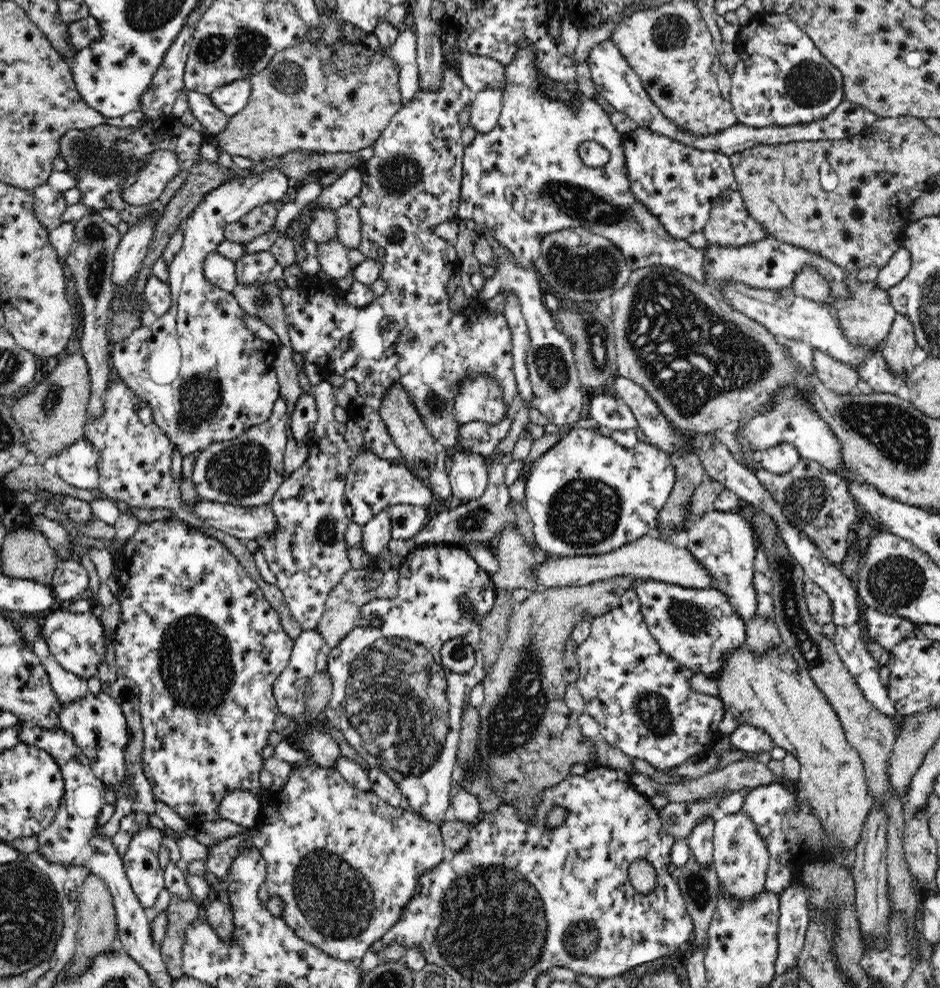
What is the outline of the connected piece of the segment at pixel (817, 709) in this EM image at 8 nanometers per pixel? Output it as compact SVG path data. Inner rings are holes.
M744 642L740 646L733 648L731 651L726 651L723 655L720 655L719 661L721 664L721 669L719 670L717 675L710 675L706 673L695 673L692 676L692 678L690 678L690 685L692 685L694 689L698 689L698 691L700 692L708 693L709 695L715 696L716 698L720 698L720 700L722 700L724 705L730 705L730 709L732 709L732 715L738 715L738 718L740 718L741 720L740 724L738 725L741 725L742 723L748 723L758 728L761 728L762 730L766 731L769 734L769 737L773 741L774 746L780 746L780 748L785 748L788 753L792 753L794 756L796 756L796 758L798 758L798 760L800 761L800 765L801 765L801 774L800 774L800 777L798 778L798 785L804 787L804 791L806 791L806 797L810 799L810 805L814 807L814 814L820 815L820 817L822 817L822 823L824 823L824 827L826 827L826 831L828 831L828 835L832 837L832 841L842 841L842 845L844 845L844 847L854 847L855 844L857 843L857 840L859 839L860 833L862 832L862 825L863 825L864 819L866 818L868 811L871 809L871 806L873 805L873 802L875 801L874 793L872 793L872 791L870 791L870 787L868 787L868 781L866 781L865 767L864 767L864 761L862 761L862 757L860 757L859 752L856 749L854 749L854 747L847 741L843 726L841 725L841 722L839 721L836 711L831 707L831 704L826 700L824 693L816 686L816 683L812 680L812 677L809 675L809 672L805 670L804 668L800 668L800 666L796 662L796 659L789 658L788 653L780 653L780 649L778 648L778 645L772 647L771 649L768 649L767 651L762 651L761 653L758 653L758 651L752 651L752 649L750 649L750 646L746 645L746 642Z

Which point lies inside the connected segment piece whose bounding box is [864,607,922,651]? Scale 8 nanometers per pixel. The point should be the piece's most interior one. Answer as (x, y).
(887, 629)

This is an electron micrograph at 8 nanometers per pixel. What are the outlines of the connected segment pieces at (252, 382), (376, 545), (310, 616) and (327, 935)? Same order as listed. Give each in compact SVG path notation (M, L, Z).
M268 170L259 175L246 177L238 180L226 181L224 184L211 188L202 198L201 201L196 204L194 210L189 214L189 217L185 219L182 224L183 242L180 250L174 254L172 260L168 263L168 280L169 288L171 291L171 306L170 312L166 312L164 316L160 316L149 326L140 326L126 340L114 344L114 351L111 352L112 362L116 368L116 374L134 394L141 400L142 404L145 404L152 411L153 423L162 431L166 433L169 442L172 443L173 450L179 452L180 456L184 459L186 456L196 455L206 448L210 448L212 444L218 444L220 442L226 442L226 440L234 440L238 436L242 436L248 428L252 428L257 424L262 424L268 420L271 415L272 407L277 396L280 395L280 385L278 382L275 362L277 358L277 349L264 339L258 338L257 334L248 327L246 319L244 319L244 309L238 304L236 297L232 293L224 292L220 288L217 288L213 284L210 284L205 277L206 260L208 254L217 250L221 242L226 240L224 235L224 228L228 224L240 220L247 212L250 212L253 208L256 208L259 204L267 202L273 202L277 204L277 201L284 196L287 192L292 192L294 189L294 183L289 177L280 174L277 170Z
M384 511L362 526L360 548L368 557L378 558L382 552L388 549L391 528L390 517Z
M323 380L312 386L312 391L316 405L322 409L305 449L306 460L285 477L268 505L278 528L276 534L262 544L268 567L277 578L276 585L284 594L294 619L302 626L302 632L317 628L328 594L336 588L336 584L340 584L344 574L352 570L345 534L351 520L345 512L344 496L353 455L346 438L336 429L333 408L337 405L337 389Z
M303 767L302 769L292 768L288 780L282 787L275 791L268 791L263 796L262 810L259 818L256 819L254 827L244 827L241 831L235 832L232 836L224 837L222 840L213 842L207 848L207 857L205 865L210 874L218 880L228 884L230 880L230 866L236 860L236 857L241 853L240 850L249 844L257 848L264 859L266 859L267 875L264 882L260 885L258 898L260 904L264 907L272 898L280 898L282 903L282 913L279 917L294 931L296 936L299 936L304 942L311 944L314 948L321 950L324 954L331 956L334 959L343 961L344 963L361 962L362 957L376 941L379 941L391 928L392 925L399 919L403 906L410 900L414 892L416 883L420 876L438 864L448 854L440 827L436 823L432 823L418 813L395 807L383 801L377 794L370 792L362 792L357 789L352 783L349 783L336 769L326 769L320 767Z

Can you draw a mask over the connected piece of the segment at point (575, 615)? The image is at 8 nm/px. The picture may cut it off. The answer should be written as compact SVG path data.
M618 576L612 580L600 580L592 584L577 587L564 585L544 588L543 592L530 592L526 600L519 600L512 608L508 635L502 643L498 658L481 680L484 690L483 702L479 705L479 731L475 755L471 762L464 762L457 768L453 784L452 796L458 791L466 791L466 778L472 776L477 767L483 776L489 778L487 786L494 792L503 804L515 808L517 817L526 824L536 820L536 812L542 802L544 790L560 784L567 776L573 774L576 765L587 765L595 748L594 739L589 739L580 731L578 717L574 711L566 707L564 691L564 644L572 634L578 620L584 613L592 613L594 618L602 616L616 608L626 589L634 588L638 580L629 576Z

